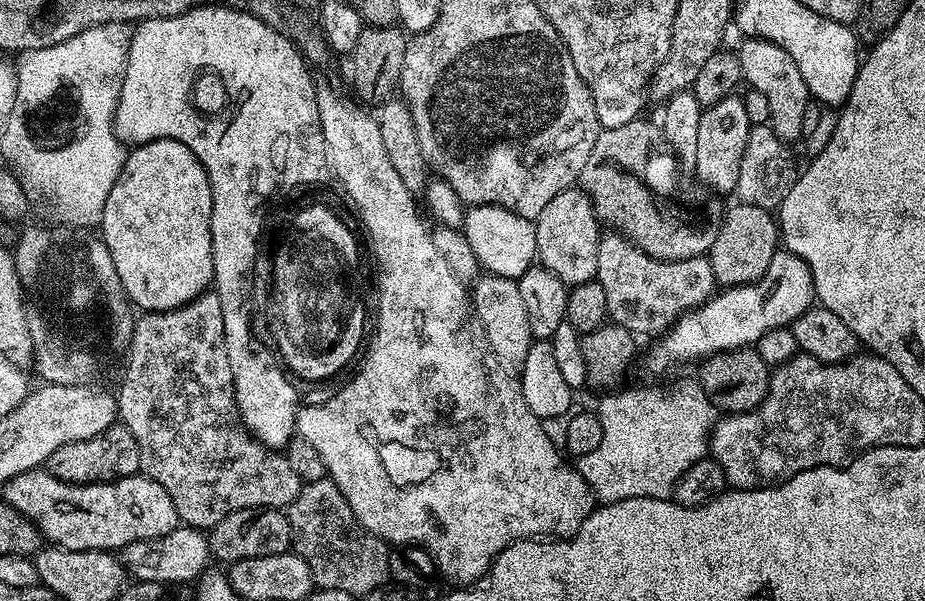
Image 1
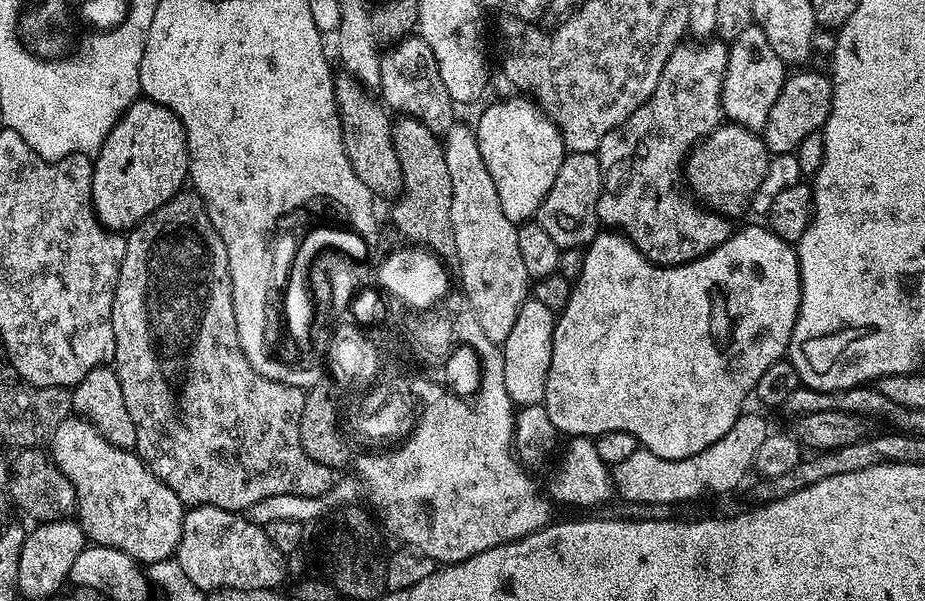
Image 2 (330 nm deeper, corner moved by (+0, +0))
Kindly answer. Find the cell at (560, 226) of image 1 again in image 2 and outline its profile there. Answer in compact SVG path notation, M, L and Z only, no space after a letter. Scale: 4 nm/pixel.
M568 152L564 157L562 166L558 166L558 178L554 178L554 186L550 186L550 190L546 194L546 198L542 202L542 206L537 210L534 217L535 223L542 226L542 230L546 230L546 234L550 234L550 238L554 238L554 242L560 249L566 248L584 248L585 246L592 243L592 239L596 237L598 229L601 227L600 219L596 213L596 203L600 197L600 158L596 152Z

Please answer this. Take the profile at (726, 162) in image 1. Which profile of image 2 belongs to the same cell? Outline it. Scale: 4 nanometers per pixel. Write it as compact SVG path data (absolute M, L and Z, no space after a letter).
M753 23L728 44L726 74L722 82L722 110L731 123L763 133L770 106L774 106L786 79L786 66L774 54L766 33Z

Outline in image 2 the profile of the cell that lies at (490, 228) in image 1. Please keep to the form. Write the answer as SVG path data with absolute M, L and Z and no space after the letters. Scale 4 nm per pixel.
M516 94L520 96L512 96L509 100L496 100L484 113L480 116L480 121L474 124L476 133L476 141L478 142L478 150L482 150L482 162L486 162L486 170L490 170L490 178L494 178L494 190L498 190L498 202L502 202L502 212L506 214L506 218L510 218L510 222L517 226L531 221L535 217L537 210L542 206L542 202L546 198L546 194L550 190L550 186L554 186L554 178L558 178L558 166L562 166L566 149L564 146L564 135L561 134L560 128L544 113L543 107L537 104L535 100L524 94Z

